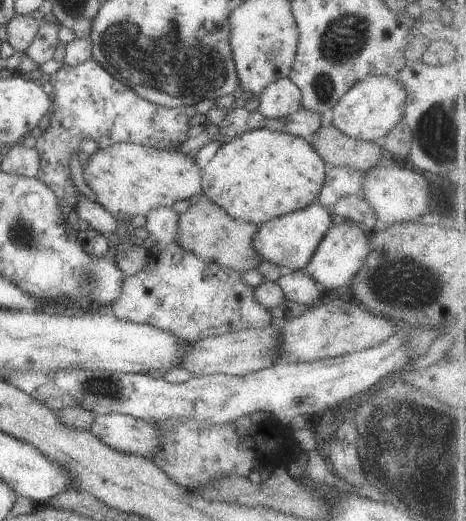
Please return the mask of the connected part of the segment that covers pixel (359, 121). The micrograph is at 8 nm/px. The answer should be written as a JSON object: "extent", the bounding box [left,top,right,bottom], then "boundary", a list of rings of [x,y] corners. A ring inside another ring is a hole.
{"extent":[330,76,407,141],"boundary":[[[373,76],[357,81],[333,107],[330,125],[346,136],[359,140],[381,141],[385,135],[400,122],[405,110],[407,93],[404,86],[394,77]]]}

